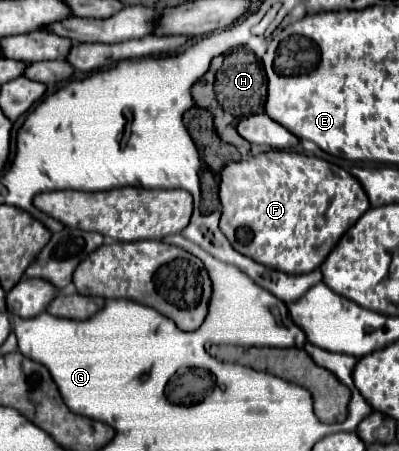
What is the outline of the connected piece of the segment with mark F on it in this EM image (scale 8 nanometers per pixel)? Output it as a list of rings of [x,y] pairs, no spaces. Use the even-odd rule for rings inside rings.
[[[268,151],[250,161],[228,163],[220,177],[222,219],[220,229],[230,245],[246,257],[284,273],[310,273],[322,265],[342,233],[370,209],[366,191],[360,181],[342,167],[318,157],[306,157],[292,151]]]

